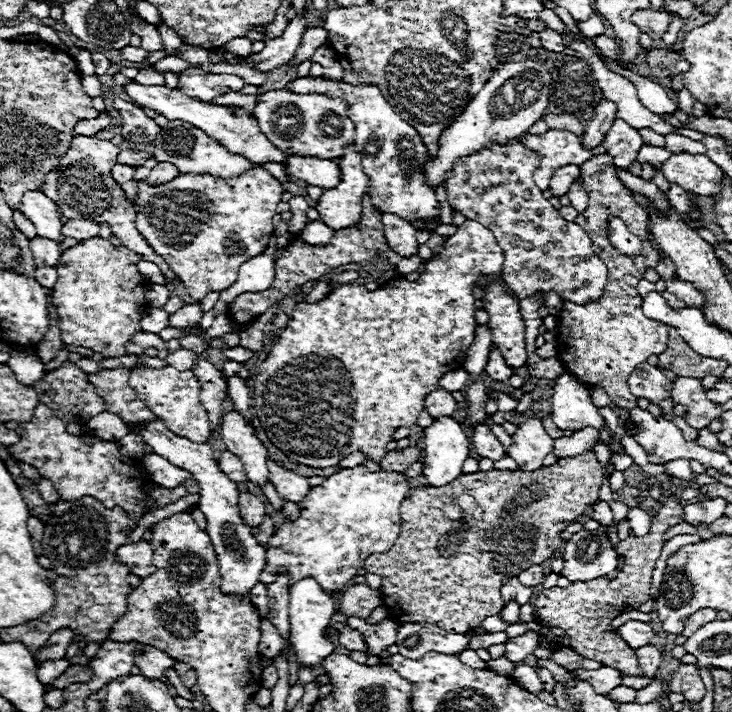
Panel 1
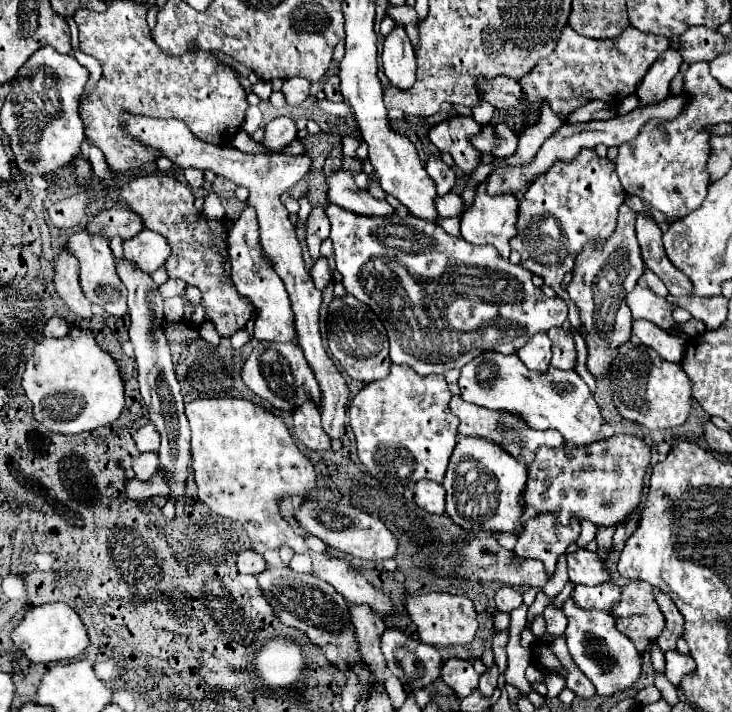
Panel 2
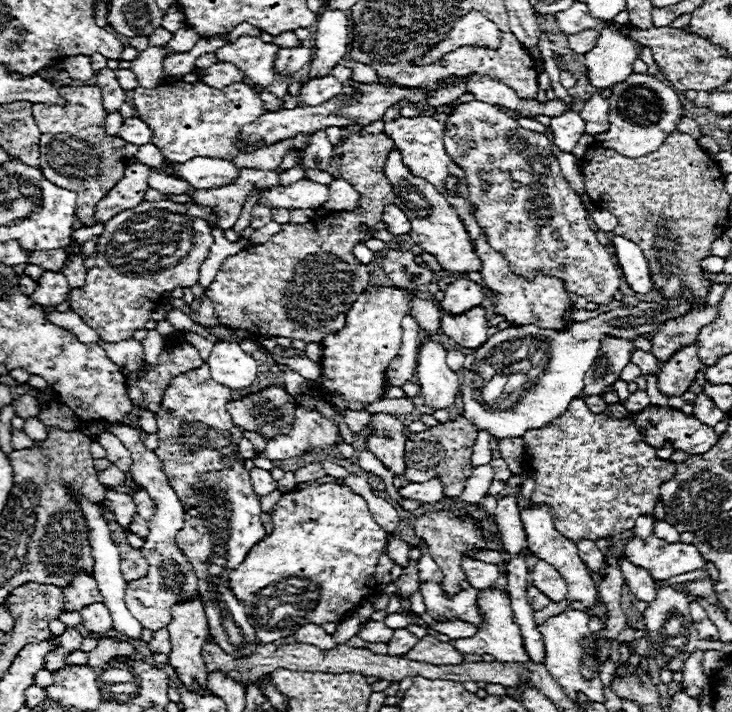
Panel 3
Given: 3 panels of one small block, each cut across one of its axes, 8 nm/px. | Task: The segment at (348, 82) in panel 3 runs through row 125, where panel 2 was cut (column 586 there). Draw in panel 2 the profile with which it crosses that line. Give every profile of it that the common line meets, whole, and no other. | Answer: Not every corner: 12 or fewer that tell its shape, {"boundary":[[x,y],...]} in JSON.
{"boundary":[[622,204],[614,234],[576,256],[568,296],[580,312],[586,368],[610,376],[630,342],[626,304],[644,274]]}

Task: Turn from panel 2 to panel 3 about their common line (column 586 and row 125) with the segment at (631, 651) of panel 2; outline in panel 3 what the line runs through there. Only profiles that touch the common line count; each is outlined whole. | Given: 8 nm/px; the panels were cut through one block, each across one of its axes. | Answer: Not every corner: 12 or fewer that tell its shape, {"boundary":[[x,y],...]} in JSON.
{"boundary":[[650,74],[612,86],[604,148],[638,158],[682,120],[676,90]]}

